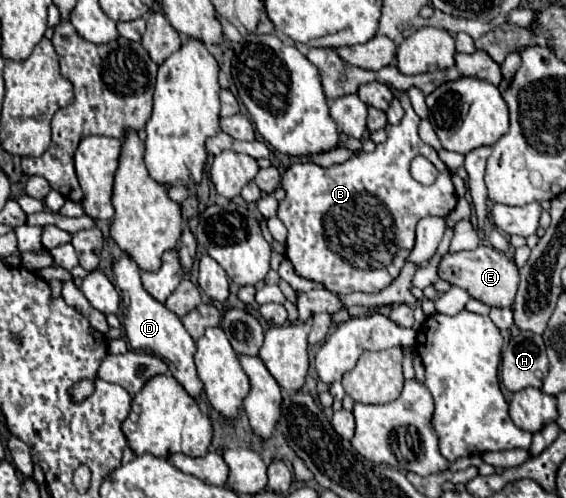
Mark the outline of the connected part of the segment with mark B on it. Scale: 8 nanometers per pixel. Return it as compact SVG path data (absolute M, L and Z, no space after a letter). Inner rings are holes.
M407 93L399 97L405 117L399 125L387 125L387 141L377 145L373 153L361 153L357 157L351 157L349 161L341 165L321 167L313 161L307 163L295 163L285 169L281 187L285 189L285 199L279 201L277 217L287 227L287 247L285 255L291 257L293 269L299 277L305 277L313 283L319 283L327 287L329 291L335 291L339 295L347 295L353 291L367 291L367 293L379 293L385 289L399 273L399 267L405 263L405 257L415 241L415 225L419 219L427 215L435 217L447 217L455 205L457 205L457 193L453 189L453 183L449 179L449 169L445 163L437 157L437 151L427 145L419 137L419 115L413 111L411 101ZM415 155L427 157L439 171L433 185L421 185L409 175L409 163Z

